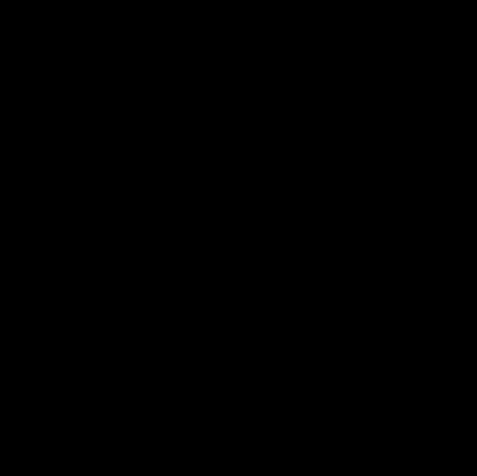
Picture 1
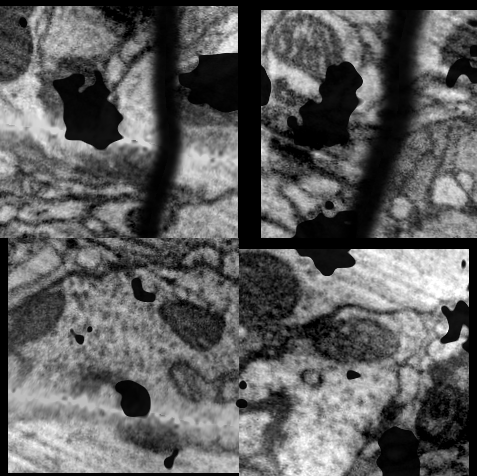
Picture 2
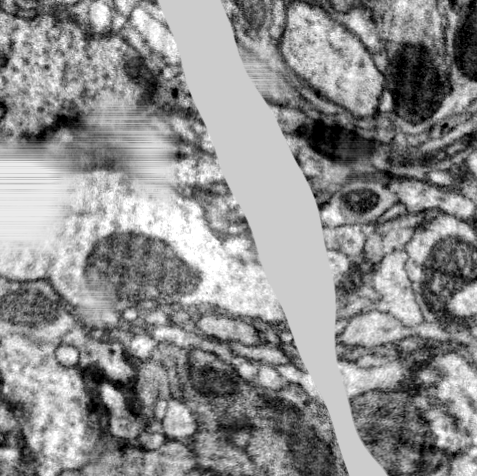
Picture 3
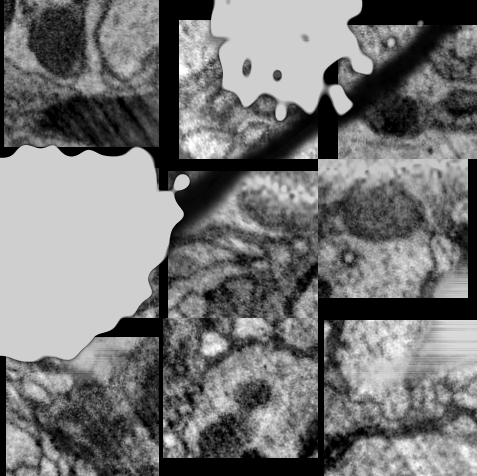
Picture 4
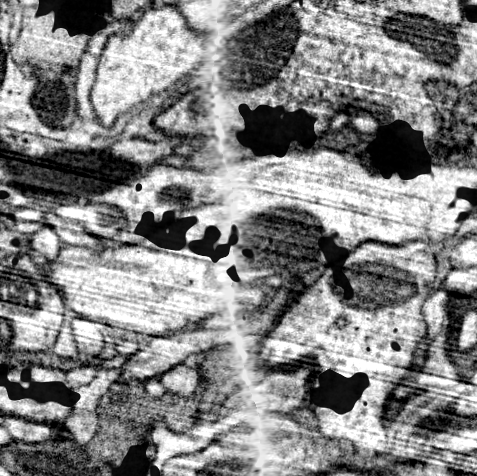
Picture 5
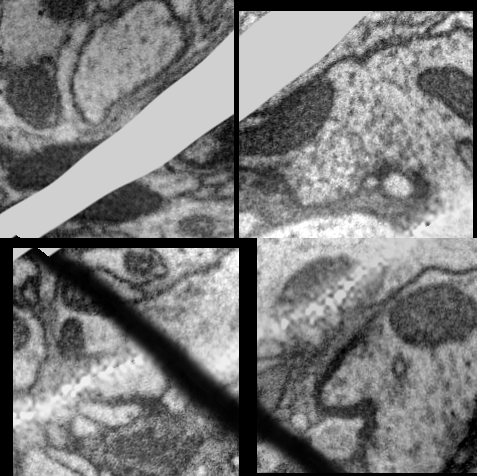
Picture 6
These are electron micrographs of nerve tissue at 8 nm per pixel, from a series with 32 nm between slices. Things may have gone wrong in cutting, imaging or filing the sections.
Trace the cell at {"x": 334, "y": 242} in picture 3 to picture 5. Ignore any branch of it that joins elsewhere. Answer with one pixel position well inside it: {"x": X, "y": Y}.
{"x": 74, "y": 235}

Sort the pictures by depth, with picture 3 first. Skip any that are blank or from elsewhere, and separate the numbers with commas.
3, 2, 4, 6, 5

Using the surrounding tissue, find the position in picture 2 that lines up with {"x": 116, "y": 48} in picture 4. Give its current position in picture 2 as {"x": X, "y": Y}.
{"x": 137, "y": 103}

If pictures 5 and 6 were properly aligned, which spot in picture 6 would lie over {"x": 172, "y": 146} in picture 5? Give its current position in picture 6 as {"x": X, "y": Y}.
{"x": 191, "y": 180}

